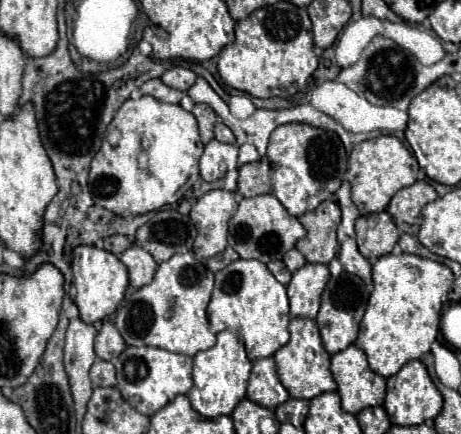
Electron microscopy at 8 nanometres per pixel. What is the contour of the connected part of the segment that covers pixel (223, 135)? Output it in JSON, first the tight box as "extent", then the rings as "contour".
{"extent":[215,122,235,144],"contour":[[[217,122],[217,124],[215,124],[215,138],[217,138],[219,142],[235,144],[235,136],[233,136],[233,132],[231,132],[223,122]]]}

